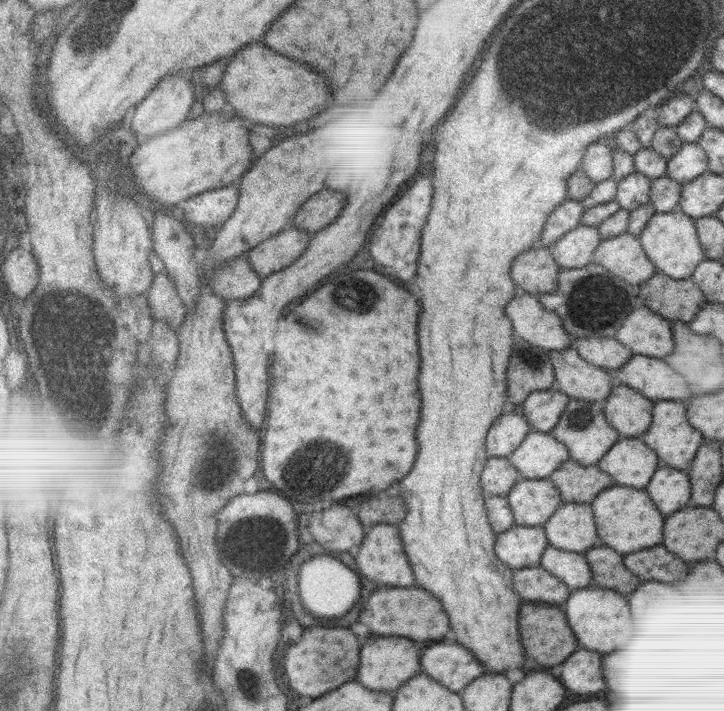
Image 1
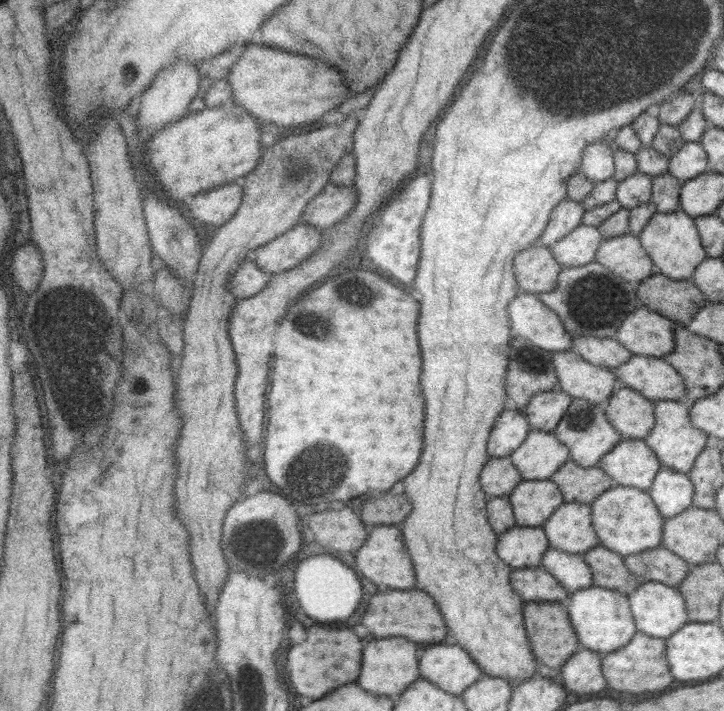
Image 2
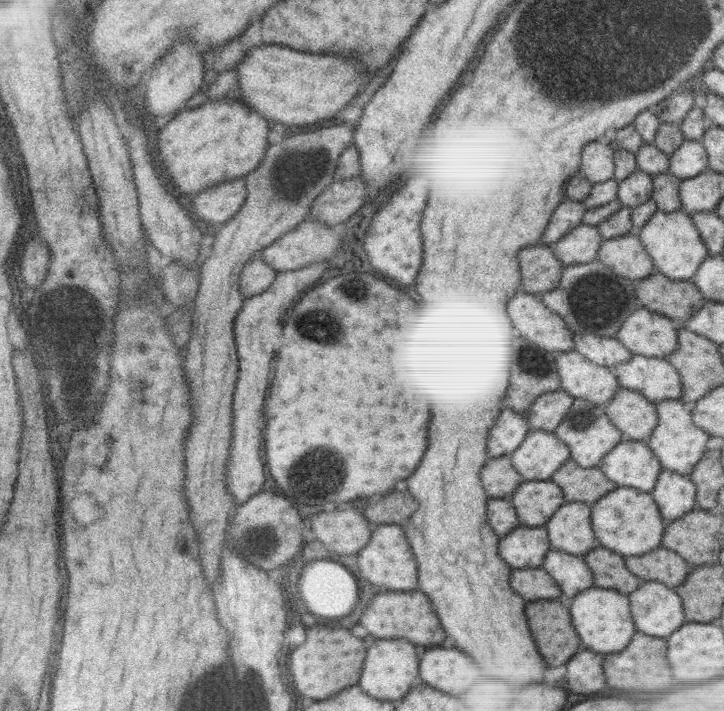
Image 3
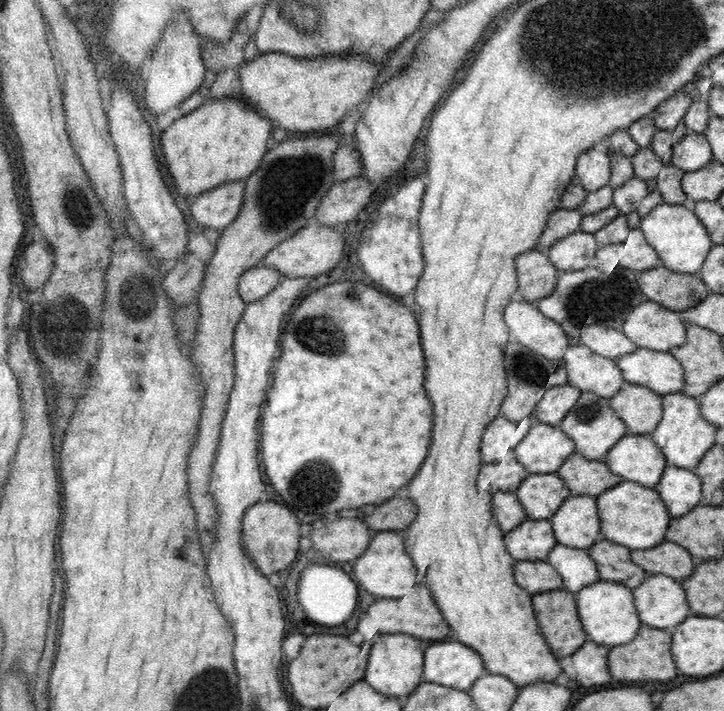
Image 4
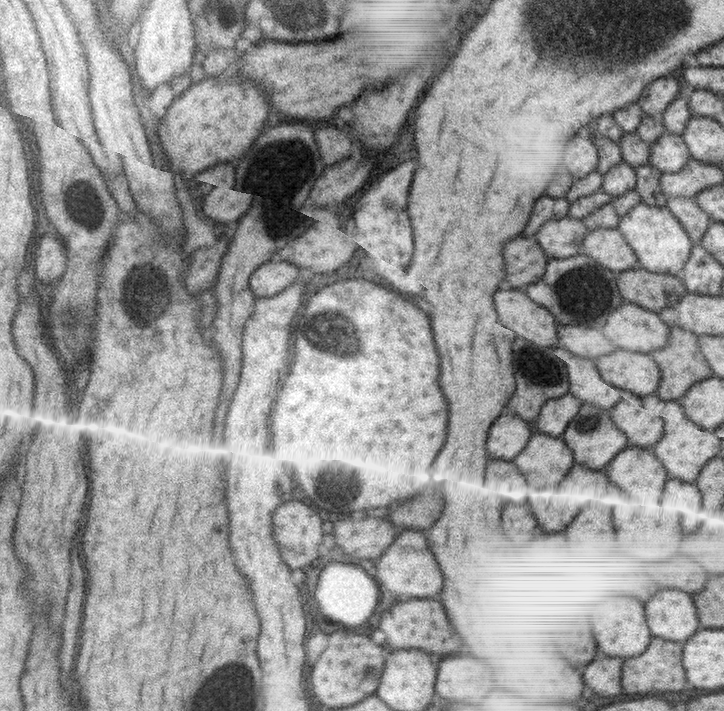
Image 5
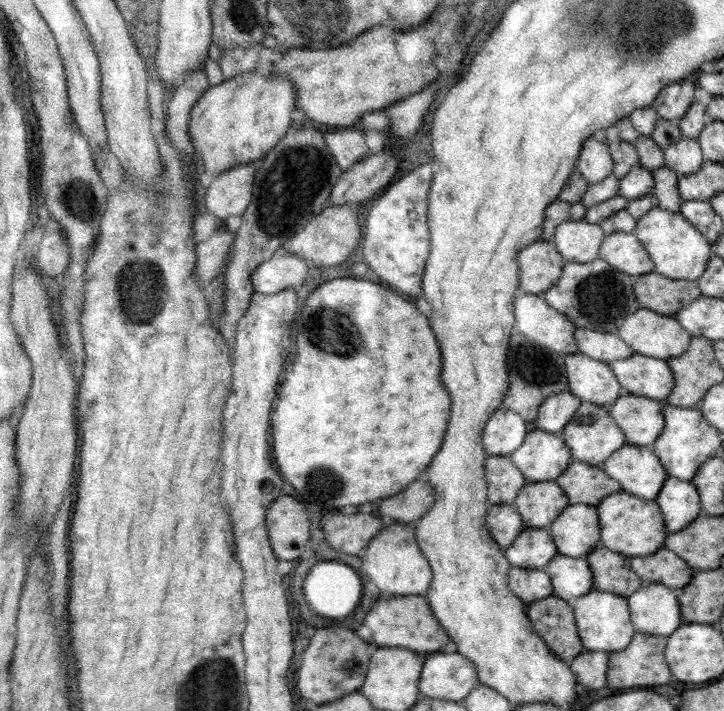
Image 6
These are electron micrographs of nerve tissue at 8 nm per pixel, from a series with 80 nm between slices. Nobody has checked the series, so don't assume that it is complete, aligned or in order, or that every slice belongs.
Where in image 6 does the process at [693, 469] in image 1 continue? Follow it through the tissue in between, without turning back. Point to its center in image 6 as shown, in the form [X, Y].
[710, 481]

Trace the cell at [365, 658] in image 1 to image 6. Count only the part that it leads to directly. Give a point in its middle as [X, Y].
[392, 682]

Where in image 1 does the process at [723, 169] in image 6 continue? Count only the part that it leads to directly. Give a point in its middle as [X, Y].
[700, 199]

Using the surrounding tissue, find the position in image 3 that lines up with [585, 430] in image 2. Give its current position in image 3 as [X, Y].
[585, 430]

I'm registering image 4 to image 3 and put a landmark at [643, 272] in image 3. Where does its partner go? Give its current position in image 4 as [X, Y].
[647, 265]

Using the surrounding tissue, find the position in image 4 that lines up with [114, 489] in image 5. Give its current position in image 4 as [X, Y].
[94, 490]

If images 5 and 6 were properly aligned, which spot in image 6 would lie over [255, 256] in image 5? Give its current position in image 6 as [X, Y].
[251, 252]

